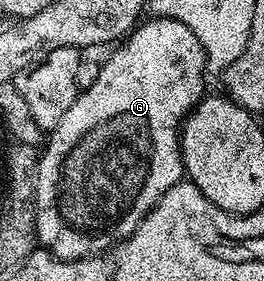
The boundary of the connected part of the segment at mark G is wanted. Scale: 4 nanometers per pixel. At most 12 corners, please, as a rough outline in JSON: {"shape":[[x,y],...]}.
{"shape":[[143,20],[34,170],[34,235],[104,253],[183,180],[207,92],[184,23]]}

